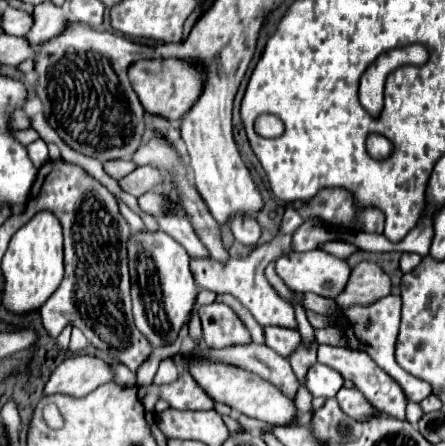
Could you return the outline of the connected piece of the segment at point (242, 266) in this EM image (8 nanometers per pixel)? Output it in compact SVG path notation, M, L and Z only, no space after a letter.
M276 236L272 242L252 250L250 256L246 258L230 258L228 264L220 264L212 258L190 258L190 270L192 270L192 276L194 276L194 282L196 286L200 288L208 288L212 292L224 292L224 294L232 294L236 296L244 308L250 310L250 314L254 316L254 320L260 324L260 326L296 326L296 318L294 318L294 310L292 306L282 300L276 290L268 284L266 276L264 276L264 268L270 260L274 258L280 258L282 254L286 254L290 250L290 236Z

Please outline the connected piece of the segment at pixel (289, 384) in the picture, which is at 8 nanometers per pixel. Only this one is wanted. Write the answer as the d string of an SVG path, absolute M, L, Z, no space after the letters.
M250 342L250 344L226 346L220 350L202 346L200 354L208 356L212 360L220 360L220 362L232 362L234 366L240 366L244 370L250 370L250 372L262 376L264 380L272 382L280 392L284 392L290 400L296 398L296 392L300 388L300 382L288 364L288 358L276 354L266 344Z

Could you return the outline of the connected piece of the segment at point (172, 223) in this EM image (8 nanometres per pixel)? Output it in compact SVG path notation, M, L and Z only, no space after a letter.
M164 214L164 216L158 216L156 222L158 222L158 228L170 234L178 244L182 244L190 256L208 256L208 252L204 252L204 246L196 240L192 226L184 220L184 216Z

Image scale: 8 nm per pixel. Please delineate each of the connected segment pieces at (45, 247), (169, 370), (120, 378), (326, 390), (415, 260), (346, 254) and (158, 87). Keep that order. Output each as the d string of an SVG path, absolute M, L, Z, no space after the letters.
M38 212L28 224L18 228L2 258L2 272L6 280L2 304L10 312L26 314L30 310L38 310L40 304L48 300L48 296L58 288L64 276L62 226L52 212Z
M172 358L160 360L160 368L158 368L156 376L154 376L154 384L158 384L158 386L170 384L170 382L174 382L176 378L178 378L178 368L176 368L174 360L172 360Z
M114 364L114 372L116 372L116 384L120 386L134 386L134 376L128 368L124 368L122 364Z
M318 362L308 370L306 382L304 382L304 386L308 388L308 392L314 398L318 398L318 396L320 398L334 398L336 392L342 388L342 384L344 384L344 380L336 370L328 368L324 364L318 364Z
M403 253L400 260L400 269L403 273L408 273L414 270L414 268L420 264L421 260L422 257L417 254Z
M334 240L334 242L328 242L328 244L324 244L322 246L326 252L334 252L336 256L340 256L340 258L350 258L352 254L356 254L360 248L356 248L354 244L350 244L350 242L340 242L340 240Z
M154 58L154 60L138 60L130 64L128 78L132 82L134 92L138 94L144 110L152 116L162 116L172 122L180 122L184 112L196 102L200 88L204 86L204 72L188 62L176 58Z

